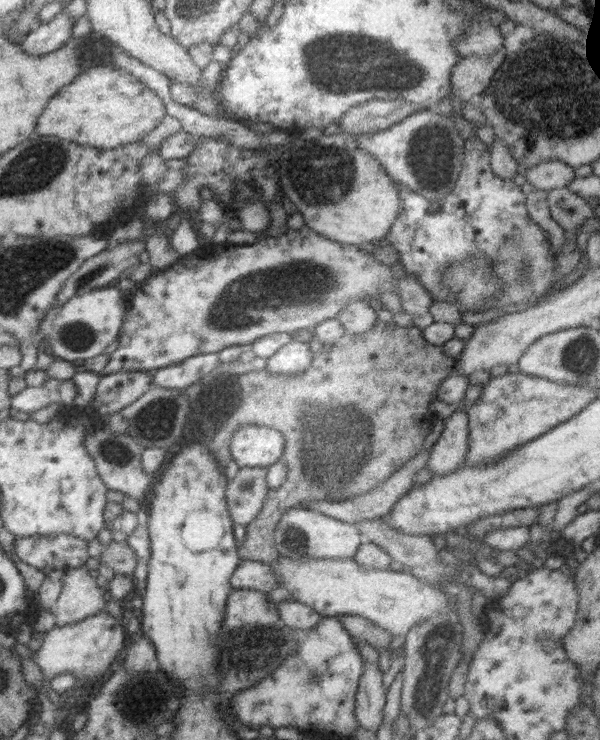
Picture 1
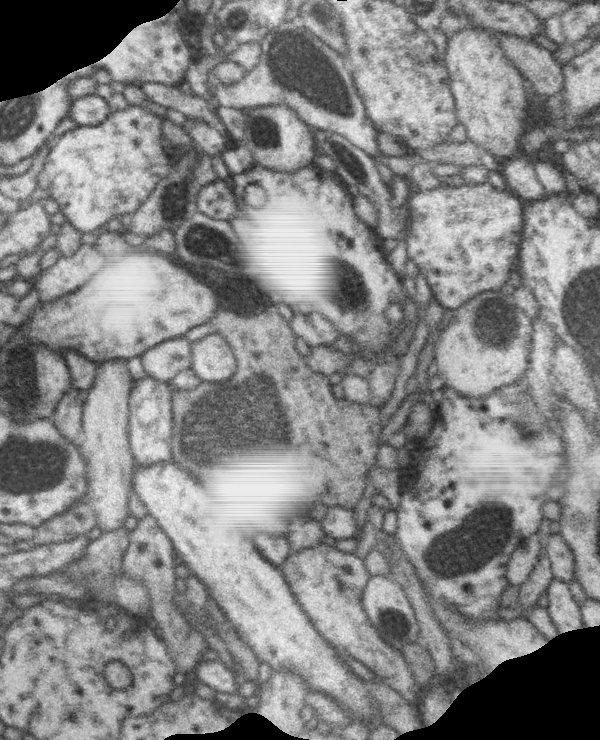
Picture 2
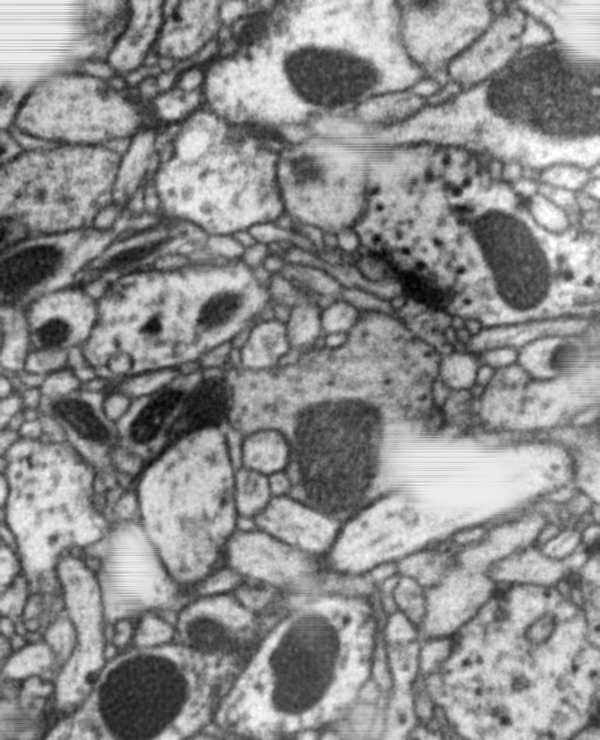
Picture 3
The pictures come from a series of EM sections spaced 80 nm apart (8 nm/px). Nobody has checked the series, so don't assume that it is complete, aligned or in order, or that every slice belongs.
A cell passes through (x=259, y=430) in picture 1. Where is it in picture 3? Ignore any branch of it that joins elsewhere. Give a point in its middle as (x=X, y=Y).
(x=268, y=453)

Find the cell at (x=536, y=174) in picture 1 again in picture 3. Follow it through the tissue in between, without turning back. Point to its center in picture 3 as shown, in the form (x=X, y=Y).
(x=569, y=177)

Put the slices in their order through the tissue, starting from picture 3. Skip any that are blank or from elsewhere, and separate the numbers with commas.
3, 2, 1

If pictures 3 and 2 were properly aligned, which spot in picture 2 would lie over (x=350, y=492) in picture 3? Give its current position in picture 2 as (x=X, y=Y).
(x=198, y=454)

